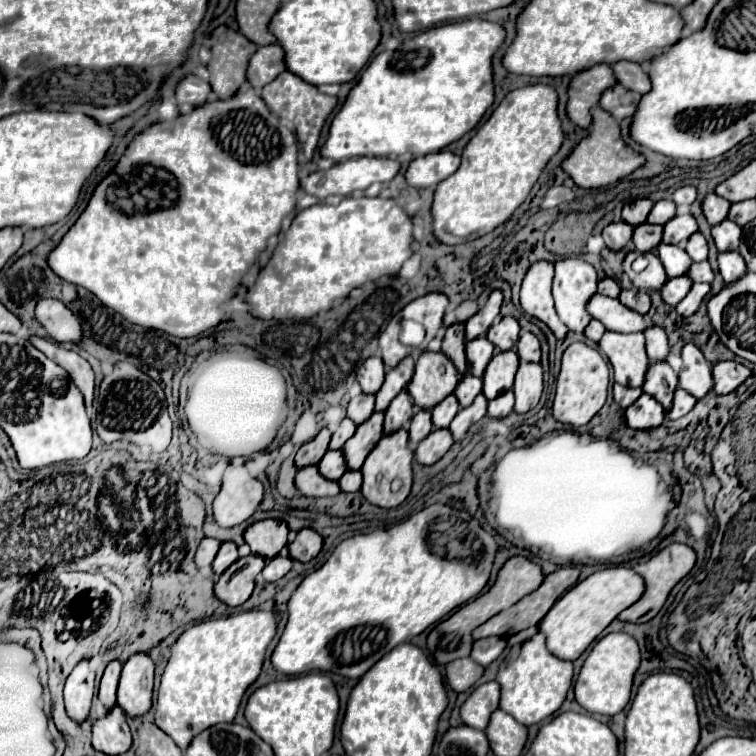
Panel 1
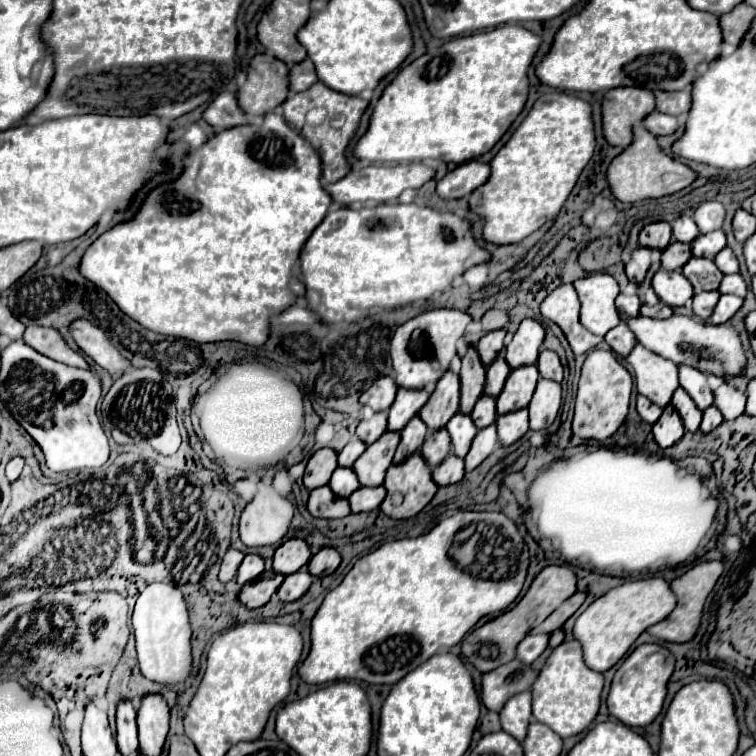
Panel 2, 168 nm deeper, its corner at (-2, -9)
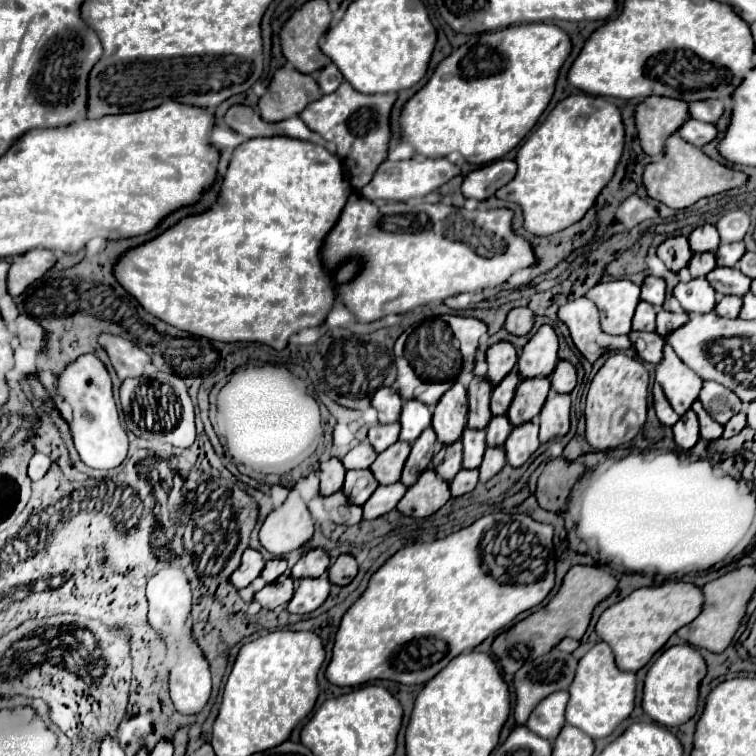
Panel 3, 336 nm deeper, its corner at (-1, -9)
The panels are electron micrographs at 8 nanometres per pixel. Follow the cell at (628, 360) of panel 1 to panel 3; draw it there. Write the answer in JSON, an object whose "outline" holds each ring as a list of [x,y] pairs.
{"outline":[[[665,347],[665,359],[657,367],[657,383],[663,387],[671,407],[675,413],[685,415],[691,405],[699,399],[699,391],[703,387],[703,379],[695,375],[671,347]]]}

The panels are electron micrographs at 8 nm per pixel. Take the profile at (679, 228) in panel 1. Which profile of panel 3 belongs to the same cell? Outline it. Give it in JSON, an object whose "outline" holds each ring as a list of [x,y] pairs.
{"outline":[[[721,243],[719,249],[715,251],[717,255],[717,263],[719,267],[733,267],[741,257],[743,257],[743,251],[747,251],[745,243]]]}

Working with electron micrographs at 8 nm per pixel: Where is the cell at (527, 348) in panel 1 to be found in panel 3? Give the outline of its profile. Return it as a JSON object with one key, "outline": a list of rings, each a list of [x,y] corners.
{"outline":[[[559,361],[555,373],[549,377],[551,387],[557,393],[571,393],[577,385],[577,371],[569,361]]]}

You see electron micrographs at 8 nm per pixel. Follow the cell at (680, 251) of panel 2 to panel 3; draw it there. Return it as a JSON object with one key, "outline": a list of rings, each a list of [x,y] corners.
{"outline":[[[695,253],[689,263],[689,273],[691,277],[705,277],[715,267],[717,267],[715,253]]]}

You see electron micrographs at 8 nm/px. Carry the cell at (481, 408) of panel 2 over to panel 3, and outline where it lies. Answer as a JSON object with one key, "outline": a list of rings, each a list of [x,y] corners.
{"outline":[[[493,417],[489,427],[487,427],[487,445],[489,447],[503,447],[503,443],[507,441],[507,435],[511,435],[513,425],[509,423],[509,419],[503,417]]]}

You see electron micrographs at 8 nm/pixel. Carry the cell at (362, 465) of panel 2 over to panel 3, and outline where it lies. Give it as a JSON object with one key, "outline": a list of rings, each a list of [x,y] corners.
{"outline":[[[397,441],[387,451],[379,453],[375,463],[371,465],[371,471],[379,479],[381,485],[391,485],[391,483],[399,481],[399,475],[403,471],[403,463],[407,461],[409,451],[411,451],[409,443]]]}

